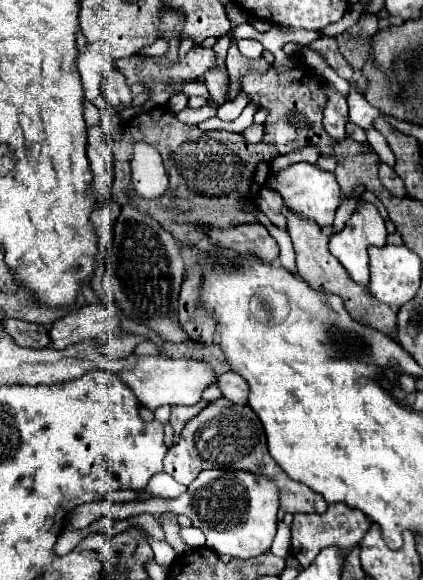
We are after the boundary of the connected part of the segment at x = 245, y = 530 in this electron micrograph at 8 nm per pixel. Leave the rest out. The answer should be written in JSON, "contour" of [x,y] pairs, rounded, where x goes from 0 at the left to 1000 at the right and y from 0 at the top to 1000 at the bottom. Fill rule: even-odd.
{"contour":[[[475,812],[466,826],[442,840],[442,847],[414,860],[357,860],[357,864],[310,864],[310,867],[267,867],[267,864],[229,864],[201,867],[168,881],[163,912],[187,916],[215,905],[239,891],[300,895],[333,884],[381,888],[390,881],[409,881],[423,888],[442,888],[466,912],[475,912],[489,926],[489,943],[508,953],[537,953],[565,964],[593,964],[617,953],[631,953],[641,933],[655,916],[655,881],[660,881],[660,847],[631,822],[603,822],[589,812]]]}

